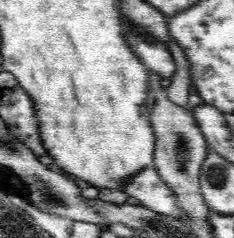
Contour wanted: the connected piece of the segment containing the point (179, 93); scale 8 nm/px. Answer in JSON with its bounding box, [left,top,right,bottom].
[166,37,191,107]

